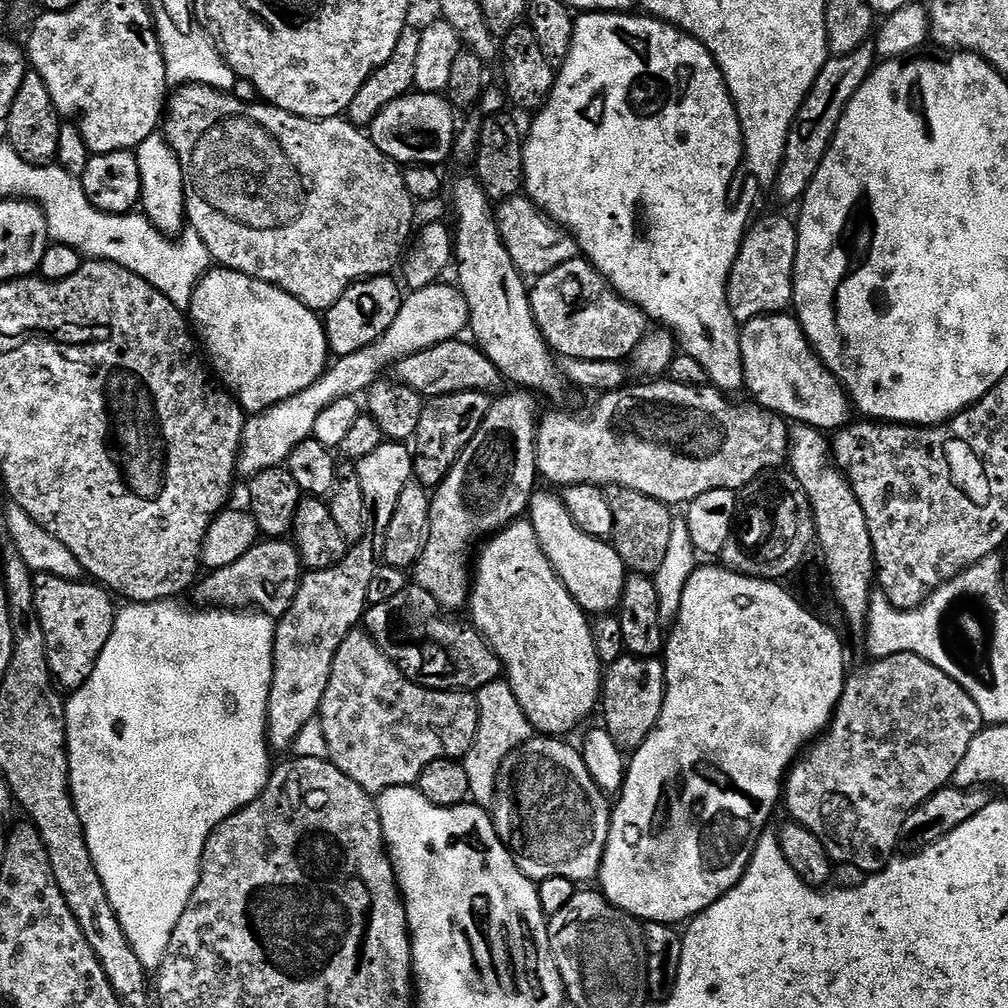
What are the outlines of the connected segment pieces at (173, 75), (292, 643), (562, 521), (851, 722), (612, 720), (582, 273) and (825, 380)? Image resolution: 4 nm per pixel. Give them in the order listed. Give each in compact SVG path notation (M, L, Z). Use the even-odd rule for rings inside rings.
M188 4L188 16L184 12L164 12L164 20L156 25L159 44L166 62L169 85L202 84L220 91L233 91L238 84L236 72L222 59L205 27L198 17L197 7Z
M365 538L349 547L340 564L317 572L308 570L301 575L294 606L279 617L276 626L272 689L268 699L269 749L287 753L298 734L302 734L302 726L317 719L326 682L330 682L334 654L338 654L338 646L363 621L369 607L370 581L383 558L383 541Z
M537 490L532 494L532 502L528 505L527 519L532 521L534 534L538 534L538 542L558 578L566 586L566 590L578 602L578 606L588 614L612 614L620 607L623 598L624 584L627 582L629 573L624 567L624 562L618 550L607 539L599 540L584 533L574 522L570 510L564 505L563 499L552 492Z
M914 653L873 659L865 672L847 677L842 698L826 731L788 769L783 803L795 823L822 842L837 865L853 864L860 874L885 868L897 855L902 822L938 790L952 784L955 770L986 721L978 702L954 678ZM832 799L840 800L836 805Z
M626 654L607 667L602 689L605 729L623 752L633 752L644 744L657 725L665 704L665 668L663 661Z
M587 258L567 261L537 277L530 295L540 333L549 349L560 358L624 362L643 342L650 328L644 311L622 299Z
M792 314L759 316L747 321L740 329L740 357L744 363L744 388L753 396L755 403L768 412L784 417L785 421L809 424L821 430L840 430L849 423L850 401L844 385L823 364L806 338L800 321Z

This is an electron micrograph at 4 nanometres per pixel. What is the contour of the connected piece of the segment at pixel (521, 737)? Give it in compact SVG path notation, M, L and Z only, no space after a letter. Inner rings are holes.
M502 680L487 684L477 689L479 702L479 728L471 750L462 758L466 776L470 783L469 797L480 807L490 808L495 805L496 786L499 781L502 762L531 738L534 729L522 712L513 690Z

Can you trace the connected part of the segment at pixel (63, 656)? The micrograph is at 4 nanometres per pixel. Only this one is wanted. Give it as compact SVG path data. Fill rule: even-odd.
M35 573L32 581L38 622L42 622L42 634L46 638L46 662L52 683L61 693L74 693L90 678L114 630L117 601L107 588L95 582L84 584L83 579L67 580L46 573Z

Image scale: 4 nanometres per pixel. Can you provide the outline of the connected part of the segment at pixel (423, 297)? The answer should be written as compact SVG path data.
M437 282L424 289L409 291L398 310L398 318L394 318L386 334L382 334L373 344L354 354L339 357L320 380L314 382L314 386L302 390L302 394L294 394L294 398L286 398L286 402L275 404L273 408L253 415L244 425L244 437L240 443L239 475L251 478L260 471L281 467L289 454L303 440L312 436L314 424L322 410L326 410L339 399L356 398L367 393L381 377L383 372L380 371L383 368L391 369L402 358L418 354L447 340L457 339L463 333L460 331L469 327L468 304L459 287L444 283Z

